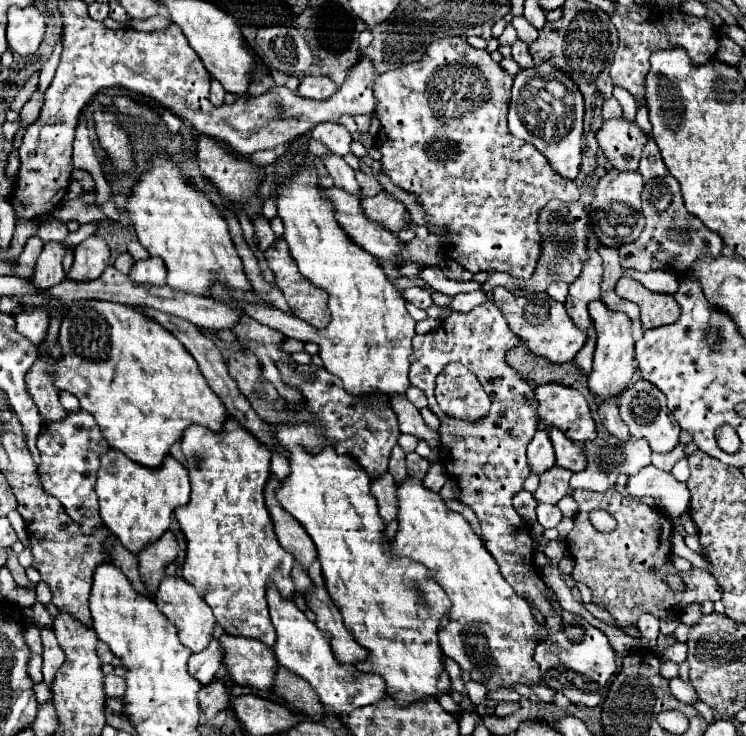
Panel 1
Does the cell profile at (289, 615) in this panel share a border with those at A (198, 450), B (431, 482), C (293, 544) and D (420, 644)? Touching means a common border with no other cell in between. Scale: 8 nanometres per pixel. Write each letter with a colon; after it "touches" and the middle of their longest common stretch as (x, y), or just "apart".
A: touches (268, 609)
B: apart
C: apart
D: touches (373, 675)

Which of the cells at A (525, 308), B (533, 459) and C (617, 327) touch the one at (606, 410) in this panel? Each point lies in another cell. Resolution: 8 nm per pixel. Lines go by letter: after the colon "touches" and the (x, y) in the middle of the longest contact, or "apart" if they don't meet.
A: apart
B: apart
C: touches (607, 398)

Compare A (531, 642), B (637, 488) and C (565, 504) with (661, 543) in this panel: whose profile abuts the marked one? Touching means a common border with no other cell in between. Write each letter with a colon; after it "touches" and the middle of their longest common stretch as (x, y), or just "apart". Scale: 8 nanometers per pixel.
A: apart
B: touches (664, 512)
C: touches (576, 504)

